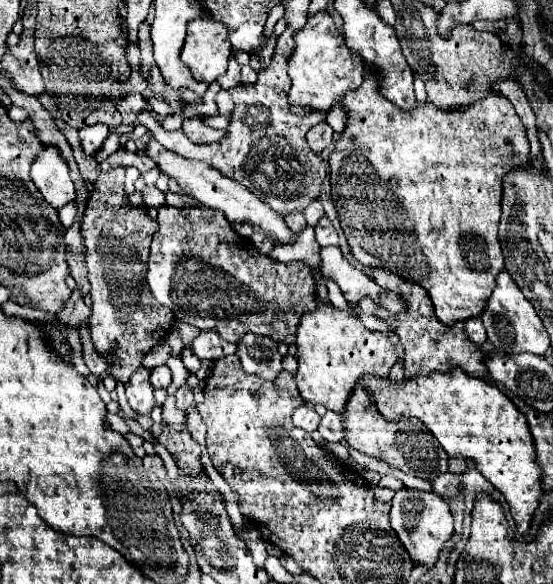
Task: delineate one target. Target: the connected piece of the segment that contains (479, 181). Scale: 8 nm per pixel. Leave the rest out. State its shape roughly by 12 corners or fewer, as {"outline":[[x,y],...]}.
{"outline":[[500,91],[404,111],[346,93],[332,201],[354,257],[444,325],[504,269]]}

